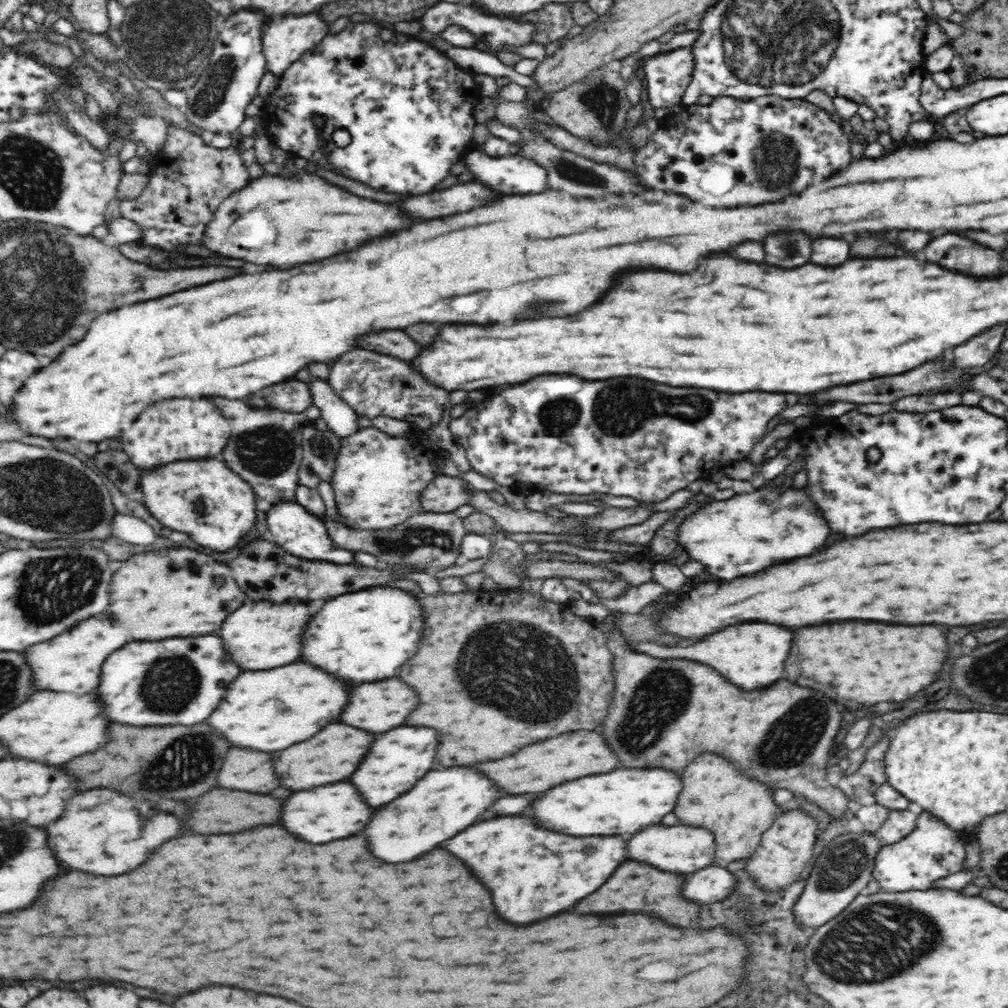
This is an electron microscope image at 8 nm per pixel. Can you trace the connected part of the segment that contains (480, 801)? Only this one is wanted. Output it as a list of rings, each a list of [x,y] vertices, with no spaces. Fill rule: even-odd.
[[[452,766],[430,770],[412,790],[390,804],[376,808],[362,832],[366,834],[368,850],[372,850],[374,856],[386,862],[408,862],[438,848],[440,842],[452,838],[452,834],[458,834],[464,826],[472,826],[476,820],[484,818],[486,812],[490,814],[490,806],[498,798],[500,794],[488,786],[488,778],[480,778],[472,768]]]

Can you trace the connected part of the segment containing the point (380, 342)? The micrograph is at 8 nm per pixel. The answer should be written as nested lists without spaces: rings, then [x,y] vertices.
[[[384,330],[384,334],[372,334],[372,338],[364,338],[364,346],[360,348],[378,350],[380,354],[402,360],[414,360],[420,354],[420,346],[402,330]]]

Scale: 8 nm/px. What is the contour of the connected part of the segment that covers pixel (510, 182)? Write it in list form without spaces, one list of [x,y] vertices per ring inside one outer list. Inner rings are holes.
[[[474,148],[464,158],[462,162],[466,162],[478,180],[502,194],[530,194],[548,188],[548,172],[544,167],[520,154],[492,158],[482,148]]]

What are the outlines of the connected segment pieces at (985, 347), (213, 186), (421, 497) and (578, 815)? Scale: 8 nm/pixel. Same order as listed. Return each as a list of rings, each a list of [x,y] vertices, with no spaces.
[[[996,326],[996,330],[986,330],[984,334],[978,334],[976,338],[968,340],[966,344],[960,344],[954,348],[954,364],[958,368],[976,368],[984,366],[988,360],[996,358],[1000,340],[1004,336],[1006,326]]]
[[[172,125],[168,127],[168,142],[164,143],[160,156],[164,160],[160,160],[156,172],[148,172],[150,182],[142,194],[133,200],[120,202],[120,215],[140,224],[143,244],[183,253],[177,247],[200,245],[206,224],[227,196],[249,183],[249,172],[242,162],[238,143],[225,150],[217,150],[188,129]]]
[[[439,473],[425,483],[417,495],[417,504],[426,512],[454,512],[468,503],[470,484],[464,479]]]
[[[616,768],[606,774],[594,774],[594,776],[586,776],[586,778],[578,778],[578,780],[570,780],[560,786],[554,786],[546,794],[536,798],[530,810],[538,826],[546,830],[562,832],[562,834],[572,834],[572,836],[600,836],[600,834],[624,834],[624,832],[634,834],[636,830],[650,826],[652,822],[660,822],[662,816],[672,812],[676,794],[680,794],[680,778],[674,772]]]

